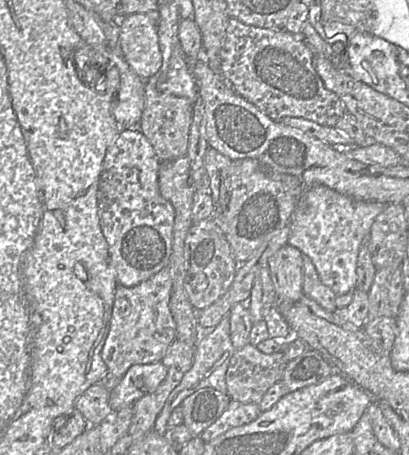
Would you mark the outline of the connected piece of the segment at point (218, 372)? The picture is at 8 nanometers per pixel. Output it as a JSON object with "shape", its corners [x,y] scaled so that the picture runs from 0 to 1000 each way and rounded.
{"shape":[[[553,692],[540,708],[518,725],[494,725],[494,741],[477,765],[477,787],[469,807],[450,824],[440,844],[413,868],[394,908],[381,921],[377,947],[399,958],[411,943],[411,923],[423,901],[443,890],[447,881],[494,853],[523,853],[531,859],[555,866],[553,818],[560,796],[577,767],[572,765],[562,741],[562,705]]]}

